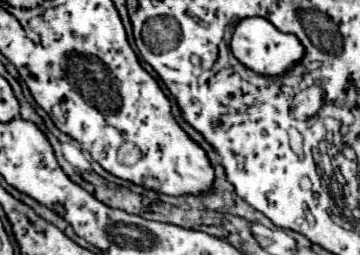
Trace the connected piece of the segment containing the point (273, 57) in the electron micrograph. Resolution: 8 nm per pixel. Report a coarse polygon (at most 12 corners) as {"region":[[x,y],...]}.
{"region":[[243,18],[231,52],[245,68],[283,76],[305,56],[297,36]]}

